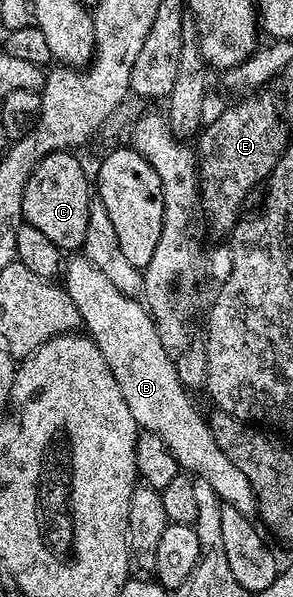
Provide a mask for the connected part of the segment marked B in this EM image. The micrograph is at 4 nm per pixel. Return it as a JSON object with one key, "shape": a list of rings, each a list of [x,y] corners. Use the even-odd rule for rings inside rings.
{"shape":[[[74,253],[65,260],[63,277],[62,285],[75,302],[87,334],[104,353],[104,361],[112,369],[112,377],[116,377],[116,385],[120,385],[120,393],[124,393],[124,401],[139,429],[156,433],[172,449],[179,468],[208,481],[227,508],[247,517],[257,516],[258,502],[248,477],[216,445],[207,416],[194,408],[191,392],[180,381],[178,364],[164,341],[160,341],[154,318],[145,306],[137,298],[120,293],[85,254]]]}

